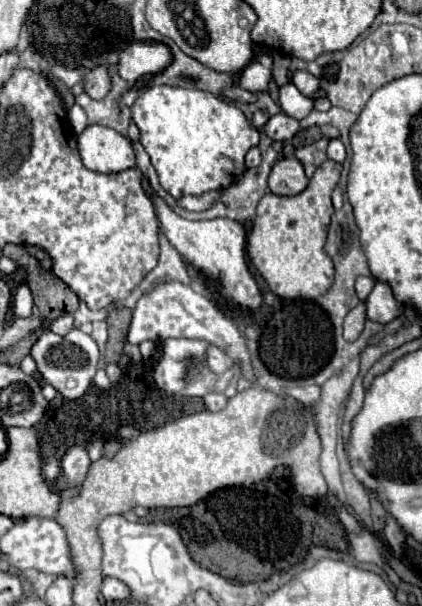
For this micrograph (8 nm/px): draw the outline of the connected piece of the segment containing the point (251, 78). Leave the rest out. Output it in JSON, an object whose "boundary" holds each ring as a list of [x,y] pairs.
{"boundary":[[[255,60],[241,72],[239,86],[249,92],[269,92],[269,82],[271,82],[271,70],[265,68],[259,60]]]}

